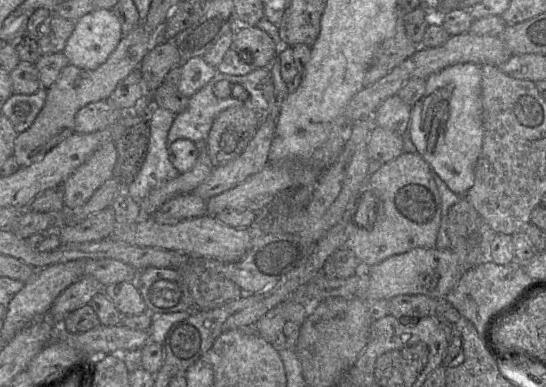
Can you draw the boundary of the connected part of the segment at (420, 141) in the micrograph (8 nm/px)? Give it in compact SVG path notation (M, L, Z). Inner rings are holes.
M458 63L426 78L424 96L411 107L407 135L417 152L449 187L465 196L473 186L483 144L481 66Z

